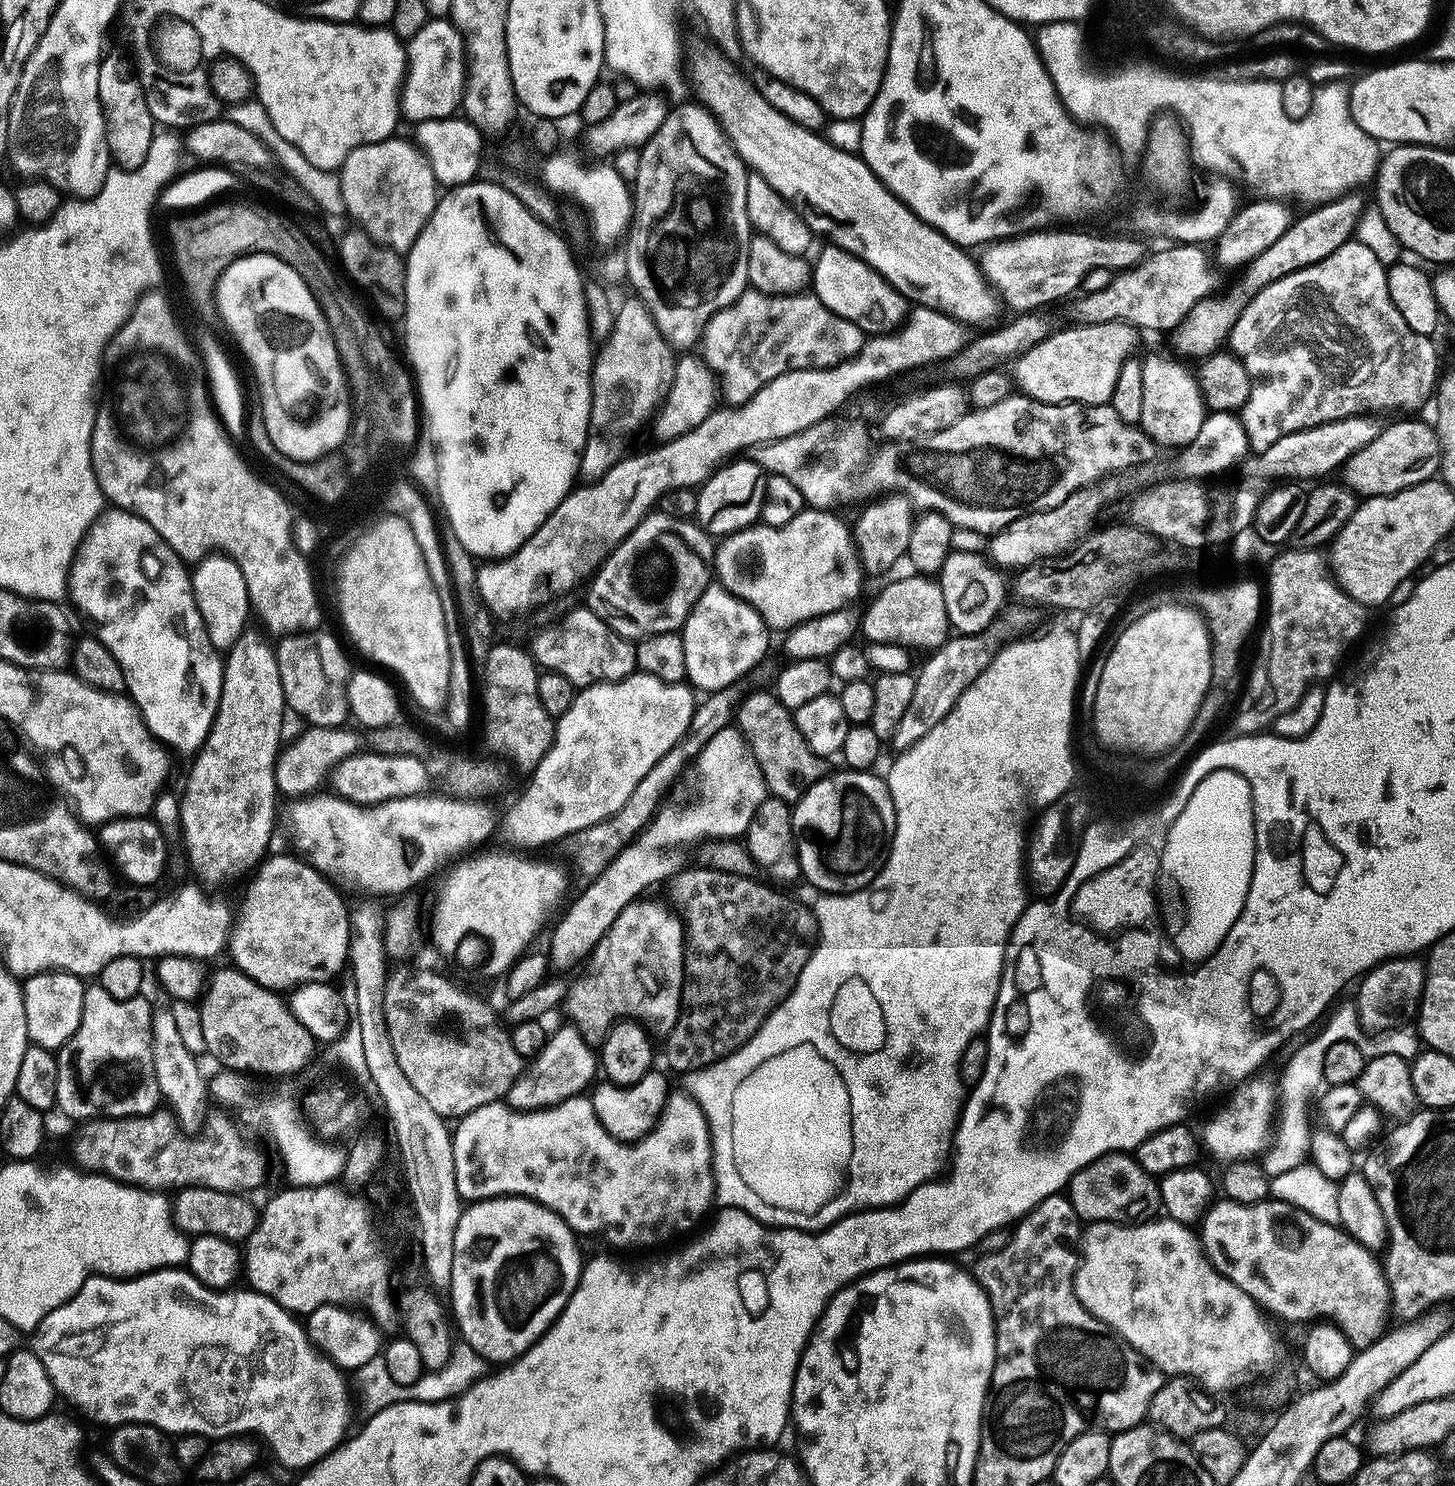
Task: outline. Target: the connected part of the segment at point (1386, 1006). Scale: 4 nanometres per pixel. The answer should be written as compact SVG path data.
M1416 954L1384 960L1365 972L1358 984L1360 989L1354 997L1361 1026L1373 1033L1407 1025L1417 1015L1420 1007L1420 995L1424 992L1425 975L1425 961Z

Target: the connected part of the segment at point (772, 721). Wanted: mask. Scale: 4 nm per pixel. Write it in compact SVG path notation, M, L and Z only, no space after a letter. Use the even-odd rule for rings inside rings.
M771 691L752 692L745 700L743 697L735 709L734 724L746 738L769 793L775 799L795 802L815 780L826 775L825 761L806 746L793 713L784 708Z

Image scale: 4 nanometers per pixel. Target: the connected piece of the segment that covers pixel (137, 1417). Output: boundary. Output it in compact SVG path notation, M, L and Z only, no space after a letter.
M179 1267L162 1268L159 1272L145 1272L143 1276L113 1278L111 1276L92 1276L62 1306L50 1310L46 1318L31 1333L30 1350L46 1366L50 1382L56 1388L61 1401L69 1400L82 1415L96 1424L152 1424L165 1434L187 1434L193 1432L209 1438L234 1436L237 1438L257 1438L261 1436L272 1447L276 1460L288 1468L307 1470L338 1445L344 1443L352 1424L352 1392L348 1389L345 1369L342 1369L325 1355L308 1336L308 1329L300 1324L295 1315L287 1312L276 1300L266 1298L261 1292L253 1292L244 1286L231 1290L208 1288L200 1279Z

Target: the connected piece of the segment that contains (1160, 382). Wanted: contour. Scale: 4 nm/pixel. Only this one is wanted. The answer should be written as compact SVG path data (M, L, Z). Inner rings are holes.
M1156 352L1144 360L1140 368L1140 420L1139 427L1157 445L1189 444L1198 430L1202 430L1202 422L1206 415L1203 390L1197 380L1197 373L1180 360L1172 356L1163 356Z

